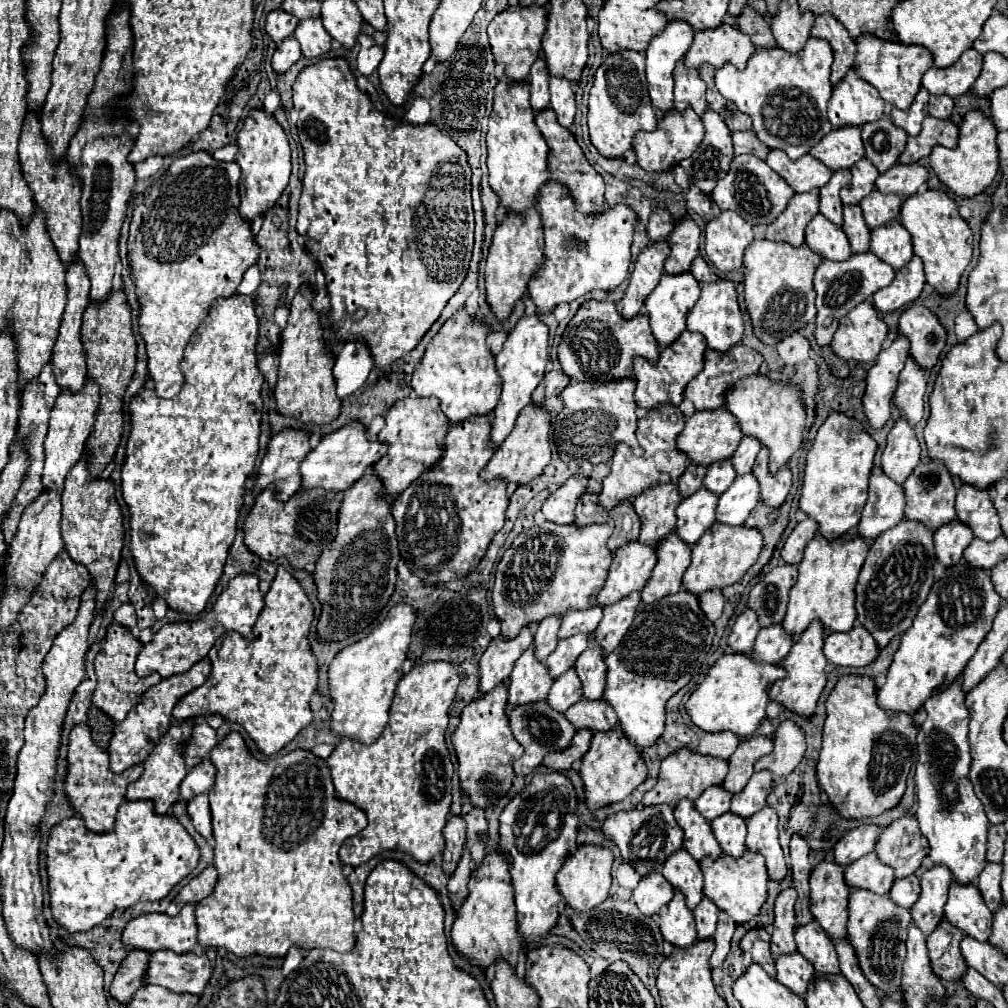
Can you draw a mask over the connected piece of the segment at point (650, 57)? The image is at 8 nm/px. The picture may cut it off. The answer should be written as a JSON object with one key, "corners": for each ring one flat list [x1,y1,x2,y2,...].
{"corners":[[670,20,664,28,664,32,660,32,658,36,654,36,646,48,646,80,648,80,648,94,652,98,652,104,660,110,660,112,668,112,674,108,674,80,672,80,672,72,674,66,678,64,678,60,684,58,684,54,688,52,690,44,692,44,692,36,694,36,694,28,690,28,690,24,684,24,684,20]]}

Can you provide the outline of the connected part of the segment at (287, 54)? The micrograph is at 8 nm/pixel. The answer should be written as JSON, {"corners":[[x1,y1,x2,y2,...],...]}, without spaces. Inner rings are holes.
{"corners":[[290,36,288,40,280,42,274,56,272,56,272,68,276,72,286,72,294,62,298,62,302,58,302,52,300,52,300,44,294,36]]}

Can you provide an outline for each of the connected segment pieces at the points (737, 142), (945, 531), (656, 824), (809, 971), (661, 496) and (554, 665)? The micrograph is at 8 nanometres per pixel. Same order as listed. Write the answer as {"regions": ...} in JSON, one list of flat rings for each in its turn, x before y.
{"regions":[[[750,130,734,132,732,140,734,140,734,152,736,154,754,154,762,160,768,154,768,148,764,148,764,144,760,144,760,140,756,140,756,134]],[[952,520,944,524,944,528,934,532,934,546,936,546,936,558,944,566,952,566,962,558,964,548,972,542,972,532,960,524,960,520]],[[664,804,664,806,644,806,644,808,634,808,634,810,622,810,616,814,610,814,604,820,602,826,604,834,610,836,618,848,620,856,624,860,630,860,630,864,636,868,640,876,646,876,652,870,660,870,664,860,674,854,678,848,682,848,682,838,684,832,680,832,680,826,674,820,674,808]],[[792,952,788,956,778,956,776,972,778,972,776,978,786,988,790,988,794,994,800,994,800,996,804,996,810,980,814,978,812,964,808,964,808,960,804,960,804,956,800,956,800,952]],[[656,484,634,500,634,510,642,520,640,542,656,546,660,538,676,528,676,508,682,496,676,484]],[[576,634,576,636,560,640,556,650,544,662,548,666,552,678,558,678,568,668,572,668,574,662,578,660,578,656,586,650,586,644,588,644,588,636,584,636,584,634]]]}

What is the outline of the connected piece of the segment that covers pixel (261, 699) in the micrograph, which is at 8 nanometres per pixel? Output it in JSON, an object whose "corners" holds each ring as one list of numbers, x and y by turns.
{"corners":[[278,566,276,578,266,592,266,604,252,628,252,634,242,636,238,632,226,632,224,636,220,636,220,640,216,640,216,644,208,652,208,660,212,662,210,678,200,688,188,692,188,696,184,696,180,704,176,704,174,718,182,722,200,714,220,714,226,720,240,722,264,754,274,754,284,748,314,718,310,710,310,698,318,688,318,660,308,640,312,622,314,606,308,600,302,584,284,566]]}

